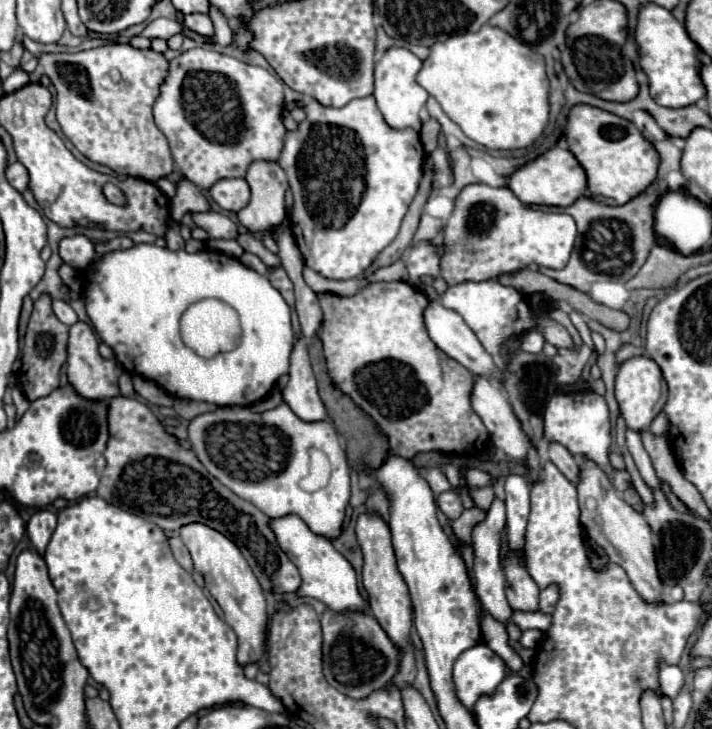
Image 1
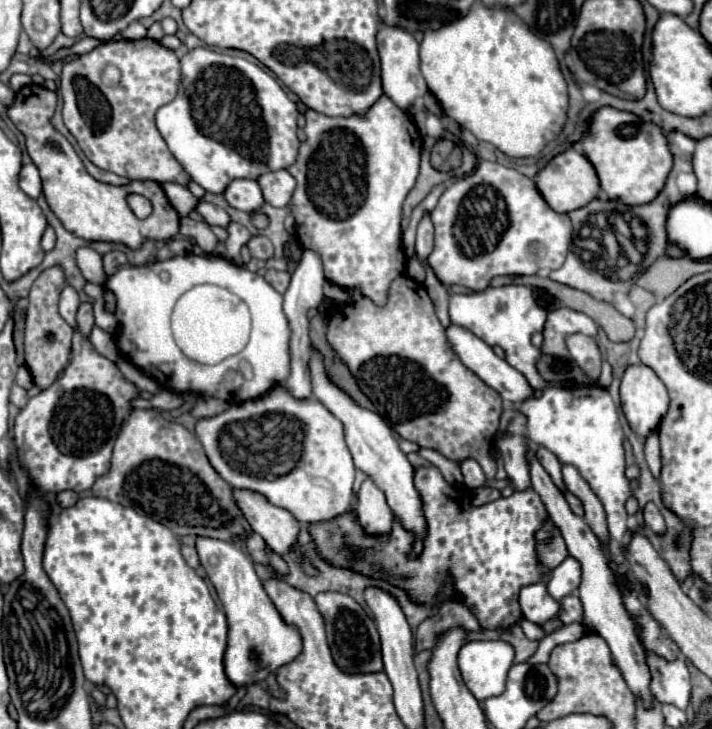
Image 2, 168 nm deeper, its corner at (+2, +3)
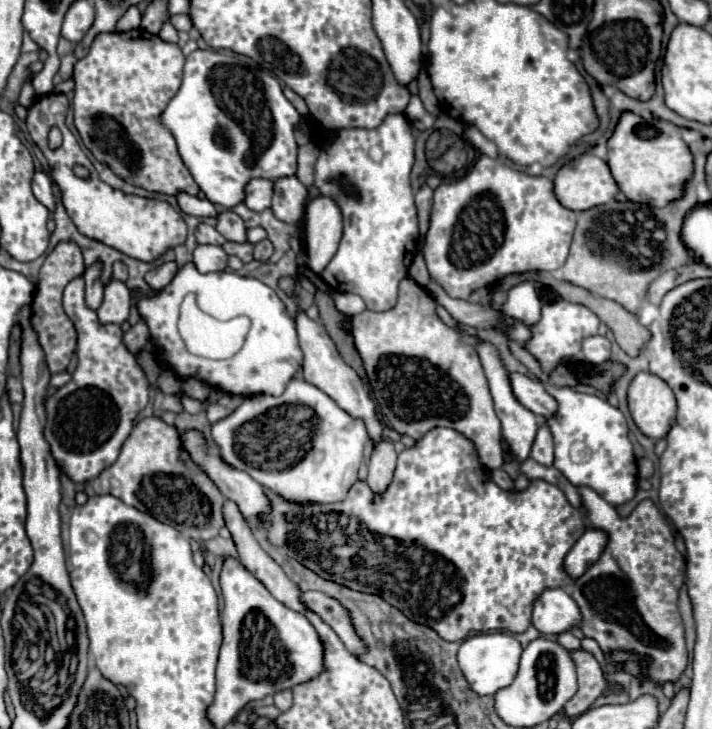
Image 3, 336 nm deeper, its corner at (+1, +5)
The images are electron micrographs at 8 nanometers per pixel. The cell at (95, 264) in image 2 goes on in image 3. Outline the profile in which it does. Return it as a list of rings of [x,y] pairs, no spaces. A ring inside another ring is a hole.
[[[110,280],[104,290],[104,302],[96,312],[102,324],[124,324],[130,316],[130,290],[126,284]]]

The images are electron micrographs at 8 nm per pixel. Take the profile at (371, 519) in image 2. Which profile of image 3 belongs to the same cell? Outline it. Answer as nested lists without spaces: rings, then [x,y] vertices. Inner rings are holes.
[[[380,440],[374,450],[368,464],[368,478],[366,482],[374,492],[386,490],[386,484],[390,484],[390,476],[396,468],[396,450],[390,440]]]

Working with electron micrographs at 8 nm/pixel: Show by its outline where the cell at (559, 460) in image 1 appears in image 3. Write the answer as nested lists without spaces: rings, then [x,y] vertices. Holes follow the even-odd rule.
[[[580,488],[580,496],[590,526],[606,530],[610,536],[600,560],[594,562],[570,590],[570,596],[582,610],[582,632],[600,644],[608,672],[620,670],[620,666],[608,660],[608,654],[622,648],[652,658],[648,674],[656,684],[676,682],[688,664],[684,624],[678,612],[678,592],[684,584],[684,558],[674,546],[672,528],[668,538],[666,516],[660,514],[652,500],[642,500],[630,516],[620,518],[614,506],[606,504],[594,490]]]

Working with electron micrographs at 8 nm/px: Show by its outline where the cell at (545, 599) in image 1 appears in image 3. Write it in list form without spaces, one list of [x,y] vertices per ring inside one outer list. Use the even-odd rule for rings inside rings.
[[[588,528],[566,556],[566,564],[564,564],[566,572],[572,578],[582,576],[582,572],[586,572],[586,568],[598,560],[606,544],[608,544],[608,534],[604,530]]]

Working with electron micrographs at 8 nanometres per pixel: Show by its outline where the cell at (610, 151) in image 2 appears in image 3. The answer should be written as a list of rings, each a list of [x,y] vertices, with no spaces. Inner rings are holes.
[[[624,112],[608,140],[608,166],[628,200],[662,208],[682,198],[684,186],[694,172],[694,156],[676,124],[666,120],[650,124],[638,114]]]

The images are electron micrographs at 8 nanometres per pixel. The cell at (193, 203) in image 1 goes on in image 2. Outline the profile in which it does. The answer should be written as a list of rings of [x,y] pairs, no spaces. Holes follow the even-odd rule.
[[[203,198],[197,202],[197,206],[195,206],[195,210],[205,218],[205,222],[207,224],[217,224],[217,226],[227,226],[229,224],[229,214],[221,208],[221,206],[215,206],[215,204],[209,204],[209,202],[205,202]]]

